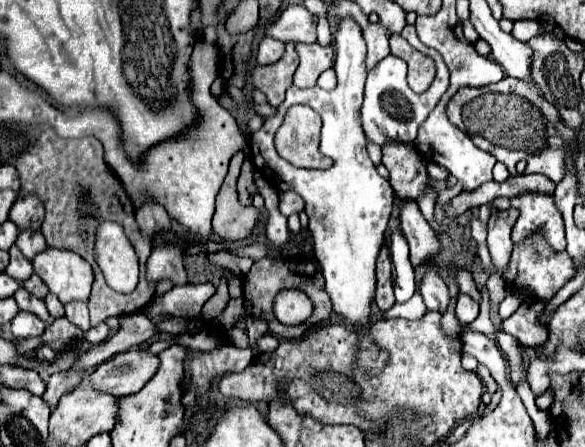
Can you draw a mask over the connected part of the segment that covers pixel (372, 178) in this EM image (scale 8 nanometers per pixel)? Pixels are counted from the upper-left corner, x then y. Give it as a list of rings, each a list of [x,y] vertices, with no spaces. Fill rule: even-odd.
[[[342,17],[336,21],[336,37],[340,37],[340,49],[336,51],[336,75],[338,75],[338,85],[334,91],[322,91],[318,85],[310,87],[310,89],[298,89],[298,87],[290,87],[286,91],[286,99],[284,103],[278,107],[278,115],[264,119],[262,127],[258,131],[254,131],[250,135],[250,153],[252,153],[252,163],[254,167],[264,173],[264,177],[278,189],[278,191],[296,191],[304,201],[306,201],[306,215],[310,219],[310,233],[314,237],[314,257],[320,261],[322,271],[324,271],[324,279],[326,279],[326,291],[332,299],[334,305],[334,313],[340,315],[348,325],[356,327],[360,331],[358,337],[358,353],[356,353],[356,367],[360,371],[364,371],[366,375],[380,375],[382,367],[388,361],[388,351],[384,351],[382,347],[378,347],[374,343],[374,339],[370,339],[370,335],[366,335],[362,329],[368,327],[370,323],[370,313],[372,313],[372,299],[374,299],[374,291],[376,291],[376,259],[378,259],[378,251],[380,245],[384,241],[384,233],[386,233],[386,225],[392,213],[392,205],[394,205],[394,191],[390,187],[390,183],[378,175],[374,163],[370,161],[368,153],[366,153],[366,135],[362,131],[362,121],[360,121],[360,107],[364,101],[364,81],[366,81],[366,41],[362,39],[362,29],[360,25],[352,19],[352,17]],[[292,105],[310,105],[320,117],[322,117],[322,128],[320,136],[319,149],[325,155],[334,159],[334,165],[330,169],[298,169],[294,165],[290,165],[286,159],[282,159],[276,149],[274,149],[274,135],[278,131],[278,127],[282,125],[282,119],[288,111],[288,107]]]

